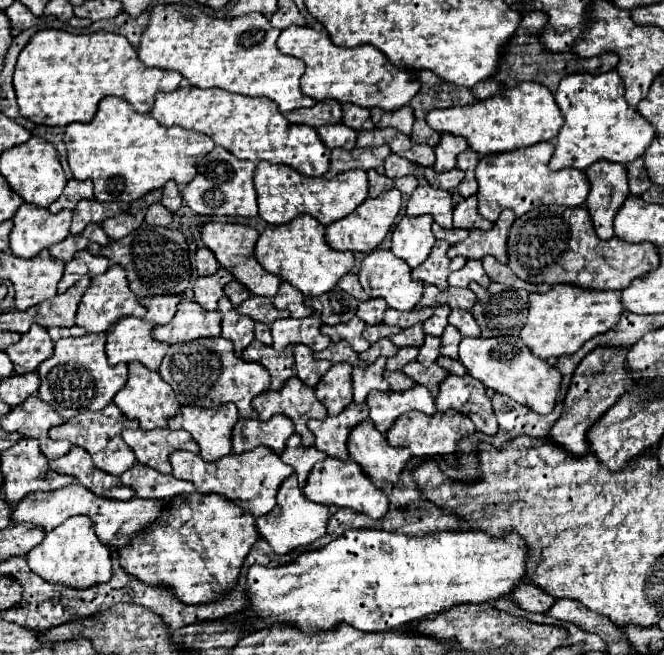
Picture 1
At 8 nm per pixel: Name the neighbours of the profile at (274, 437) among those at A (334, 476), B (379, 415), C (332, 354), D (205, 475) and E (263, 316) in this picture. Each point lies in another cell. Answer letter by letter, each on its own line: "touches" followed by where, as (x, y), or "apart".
A: apart
B: apart
C: apart
D: touches (258, 446)
E: apart

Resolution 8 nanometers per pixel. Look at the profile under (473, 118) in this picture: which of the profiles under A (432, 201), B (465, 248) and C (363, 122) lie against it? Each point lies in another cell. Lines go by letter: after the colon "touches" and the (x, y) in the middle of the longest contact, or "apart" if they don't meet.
A: apart
B: apart
C: apart

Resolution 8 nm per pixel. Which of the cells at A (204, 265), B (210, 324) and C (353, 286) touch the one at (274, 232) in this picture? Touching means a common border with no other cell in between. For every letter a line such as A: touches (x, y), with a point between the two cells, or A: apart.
A: apart
B: apart
C: touches (342, 277)

